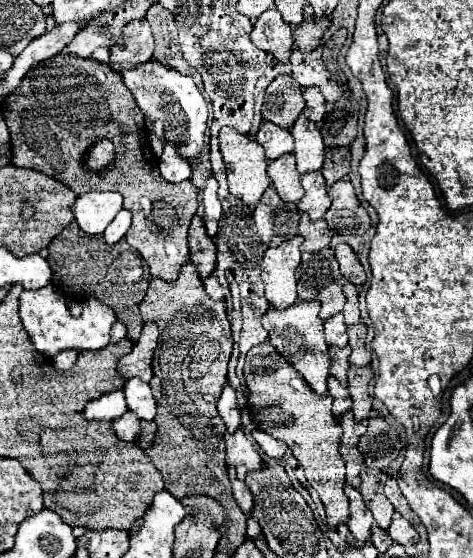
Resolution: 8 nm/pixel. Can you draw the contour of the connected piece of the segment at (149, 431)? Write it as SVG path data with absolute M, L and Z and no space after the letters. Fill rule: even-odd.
M141 422L141 432L139 432L139 438L135 440L135 444L141 446L141 448L151 446L151 442L155 438L155 432L157 432L155 422Z

